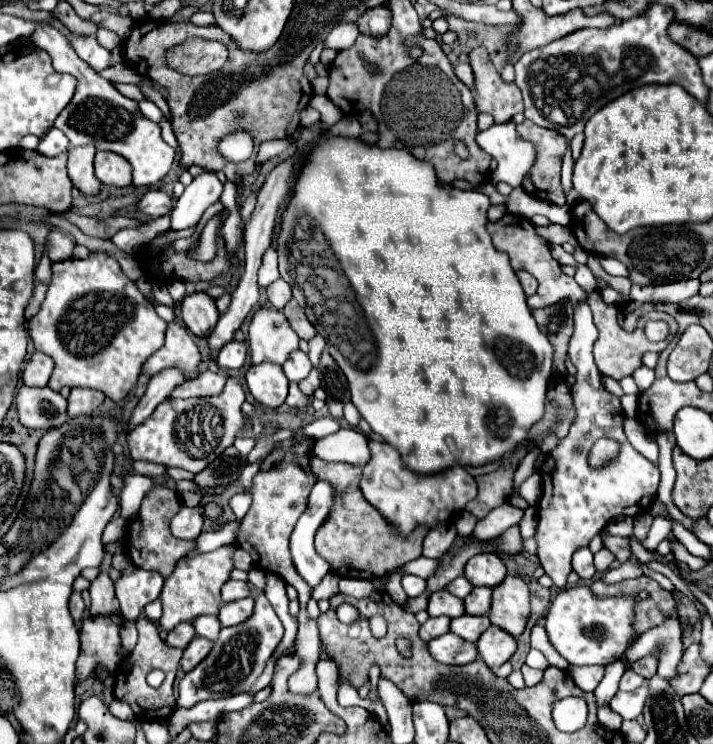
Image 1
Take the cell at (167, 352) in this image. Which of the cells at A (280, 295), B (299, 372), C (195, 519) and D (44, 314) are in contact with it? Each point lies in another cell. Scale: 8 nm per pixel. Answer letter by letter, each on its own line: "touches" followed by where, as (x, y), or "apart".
A: apart
B: apart
C: apart
D: touches (156, 351)

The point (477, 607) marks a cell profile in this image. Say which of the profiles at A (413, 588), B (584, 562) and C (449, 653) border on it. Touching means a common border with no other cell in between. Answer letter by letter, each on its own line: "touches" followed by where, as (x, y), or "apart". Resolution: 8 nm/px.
A: apart
B: apart
C: apart

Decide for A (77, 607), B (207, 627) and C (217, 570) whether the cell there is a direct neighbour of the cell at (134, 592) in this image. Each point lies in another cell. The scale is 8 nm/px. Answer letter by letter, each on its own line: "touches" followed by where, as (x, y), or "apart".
A: apart
B: apart
C: touches (161, 590)

